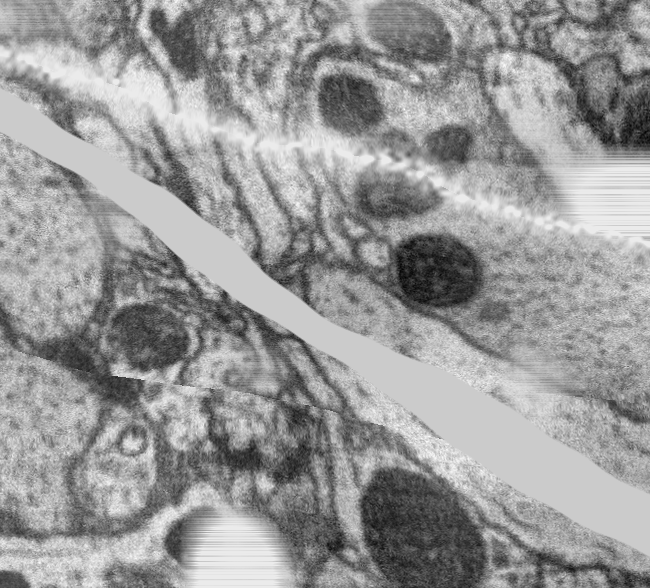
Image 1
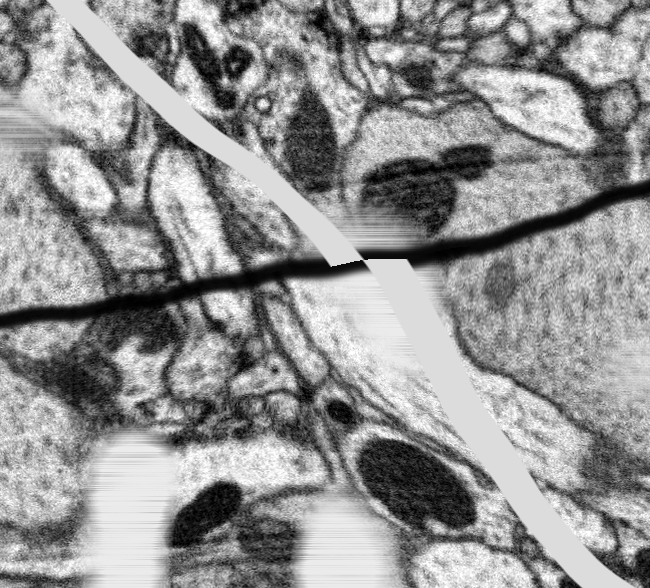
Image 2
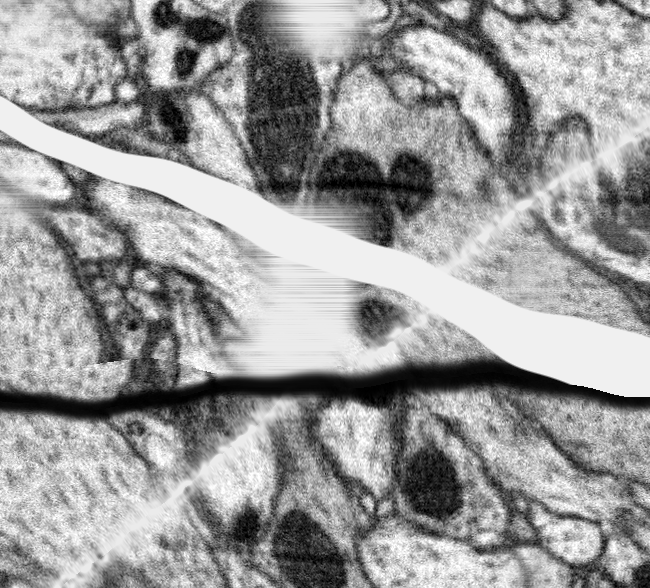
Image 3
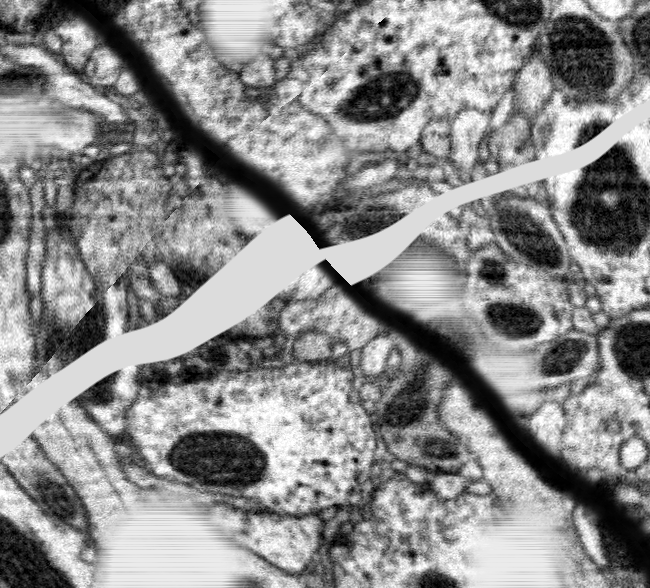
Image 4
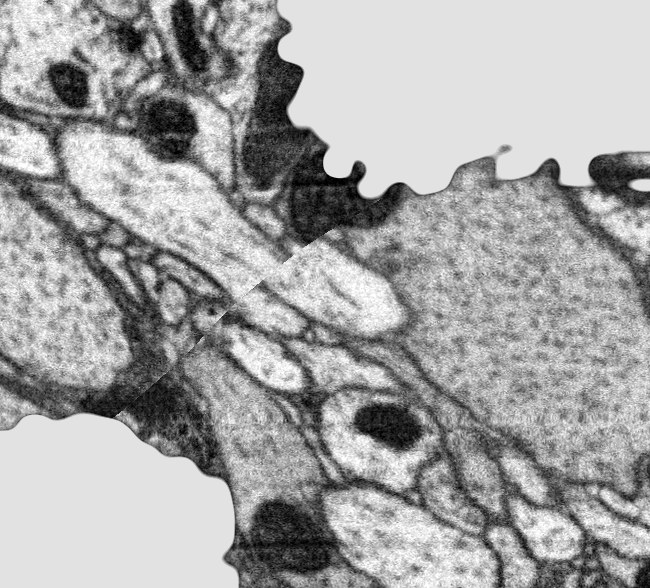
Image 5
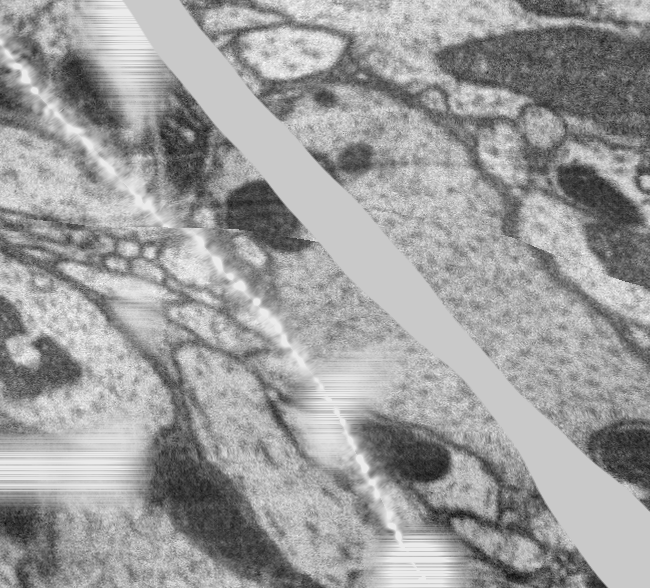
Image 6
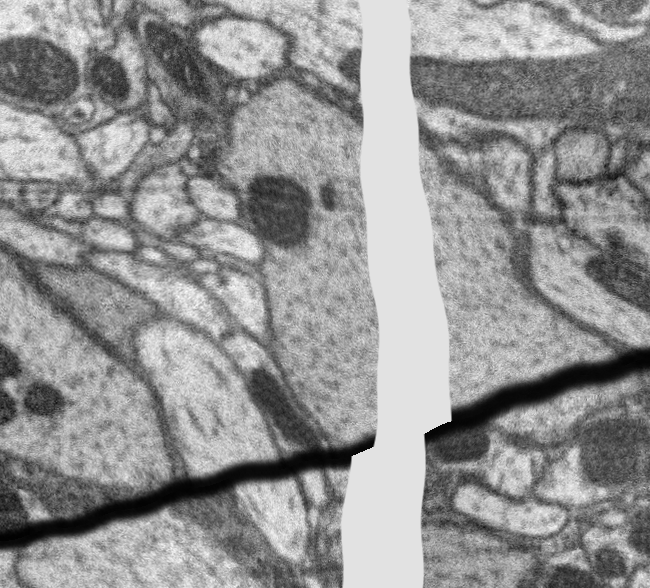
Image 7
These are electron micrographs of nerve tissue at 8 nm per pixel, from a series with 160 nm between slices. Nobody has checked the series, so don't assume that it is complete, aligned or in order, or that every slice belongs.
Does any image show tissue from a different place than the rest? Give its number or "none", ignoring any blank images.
4

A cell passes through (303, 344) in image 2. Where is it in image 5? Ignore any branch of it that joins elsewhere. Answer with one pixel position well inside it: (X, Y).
(254, 305)

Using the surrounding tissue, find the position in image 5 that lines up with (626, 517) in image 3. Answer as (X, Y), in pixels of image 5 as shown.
(613, 523)

